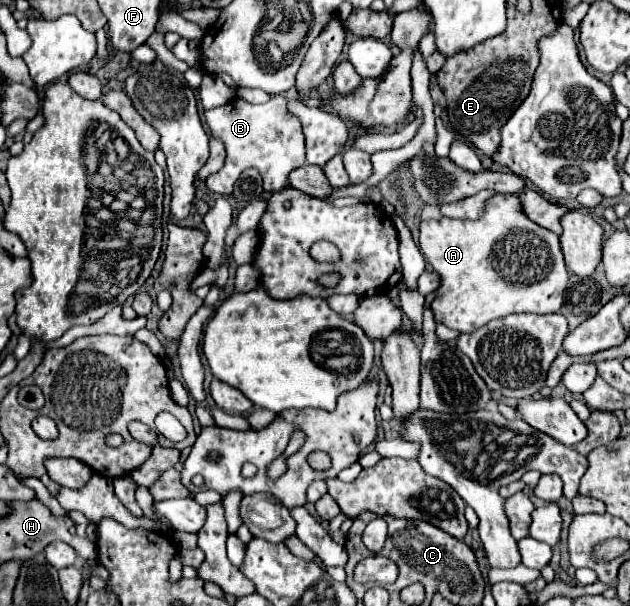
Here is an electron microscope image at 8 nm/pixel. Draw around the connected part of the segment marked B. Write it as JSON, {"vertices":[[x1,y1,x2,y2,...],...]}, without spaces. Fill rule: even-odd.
{"vertices":[[274,96,266,104,248,104,242,98,234,98,224,106,208,110,204,116,208,118,212,136,220,138,228,152,222,170,206,178,208,190,216,194,232,194,234,182,246,168,256,168,260,172,266,192,282,190,288,186,288,174,306,162,302,124,296,116,290,116,286,110,286,98,282,96]]}

